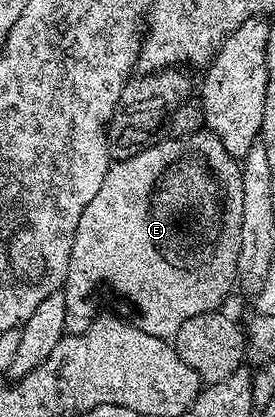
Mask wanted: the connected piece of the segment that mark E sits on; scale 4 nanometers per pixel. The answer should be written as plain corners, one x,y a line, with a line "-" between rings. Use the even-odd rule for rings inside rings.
208,128
195,132
186,138
175,138
172,136
166,137
166,142
162,140
154,141
152,146
147,147
143,152
139,152
130,158
118,158
110,161
107,168
107,176
103,176
103,184
99,188
99,192
95,192
95,196
91,200
91,204
87,204
87,208
83,208
83,216
79,216
79,228
75,228
75,240
71,244
71,260
67,264
67,276
65,277
65,284
63,293
67,300
67,324
65,325
66,331
70,334
81,334
85,329
93,323
94,318
98,317
99,309
97,310
97,289
100,286
110,286
115,293
121,298
126,298
127,301
133,305
133,310
137,313
135,317
135,324
143,332
147,332
151,336
159,336
166,340
172,339
179,332
179,328
183,328
183,324
187,324
187,320
191,320
191,316
199,316
200,314
211,314
222,309
221,306
225,302
225,297
233,290
233,282
238,281
237,277
237,261
239,260
239,244
241,243
241,233
243,232
243,176
241,175
241,164
238,159
231,156
231,152
227,152
227,148
223,148
223,144
219,144
219,136
215,136

